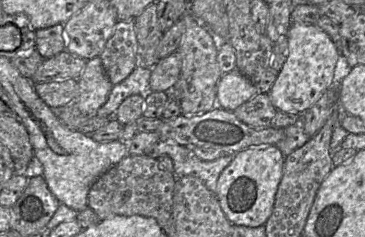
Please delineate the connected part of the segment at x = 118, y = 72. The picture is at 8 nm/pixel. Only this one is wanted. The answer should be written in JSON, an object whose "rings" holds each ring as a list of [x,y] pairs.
{"rings":[[[118,21],[100,55],[104,71],[113,86],[125,80],[136,68],[136,50],[135,21]]]}

